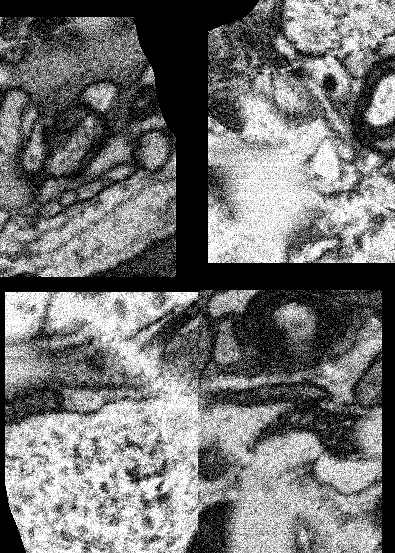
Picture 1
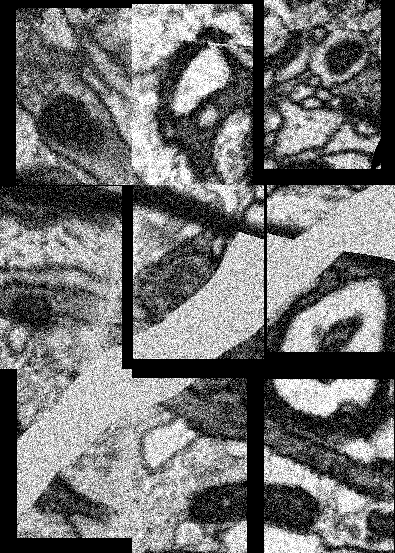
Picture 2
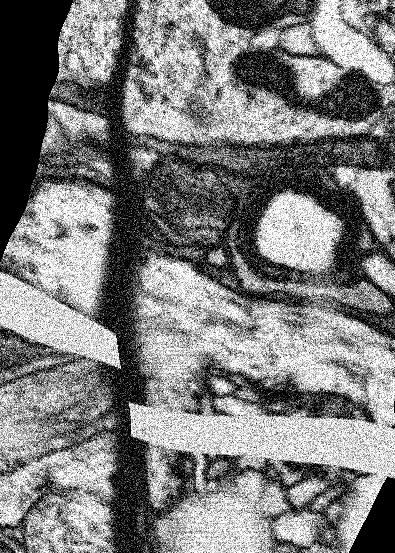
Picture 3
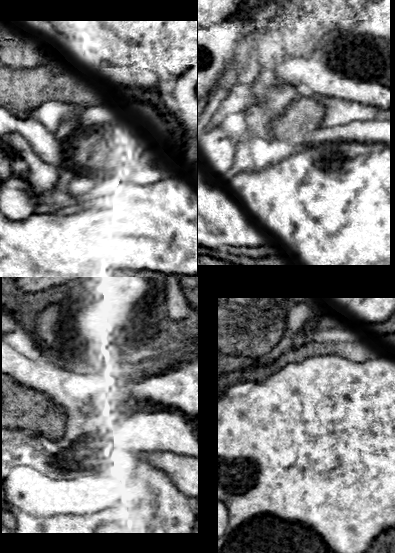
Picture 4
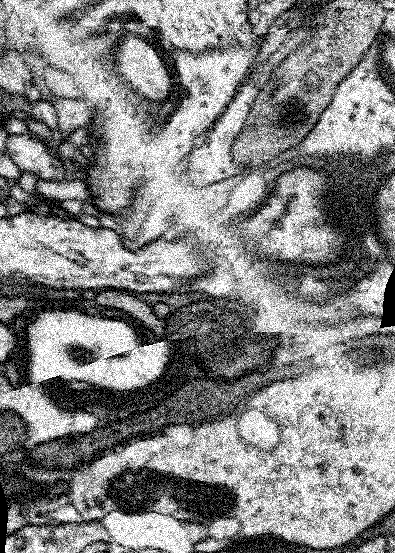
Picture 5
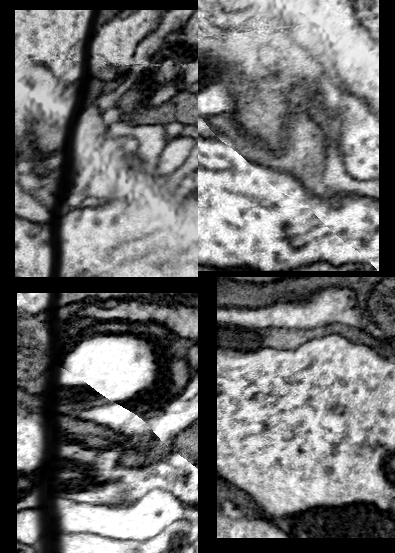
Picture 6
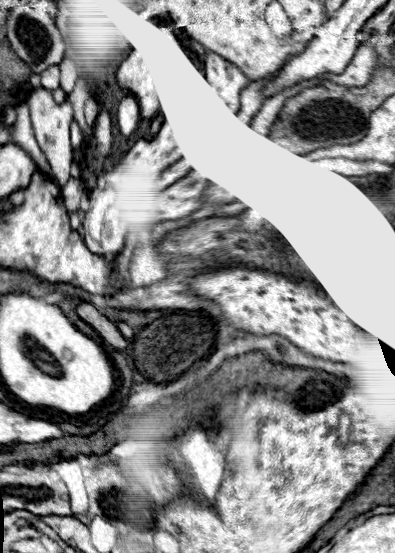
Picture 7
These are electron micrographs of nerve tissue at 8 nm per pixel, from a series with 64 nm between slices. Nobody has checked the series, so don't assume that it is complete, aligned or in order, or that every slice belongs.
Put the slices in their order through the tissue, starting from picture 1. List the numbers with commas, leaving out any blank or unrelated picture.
1, 4, 6, 3, 5, 2, 7

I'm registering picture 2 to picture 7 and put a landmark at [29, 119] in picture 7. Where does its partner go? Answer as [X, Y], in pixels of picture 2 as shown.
[336, 129]

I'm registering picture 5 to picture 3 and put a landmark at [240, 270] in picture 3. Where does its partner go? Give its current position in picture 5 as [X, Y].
[134, 307]

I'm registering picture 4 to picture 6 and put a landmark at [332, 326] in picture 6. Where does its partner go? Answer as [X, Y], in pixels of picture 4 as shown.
[319, 343]

